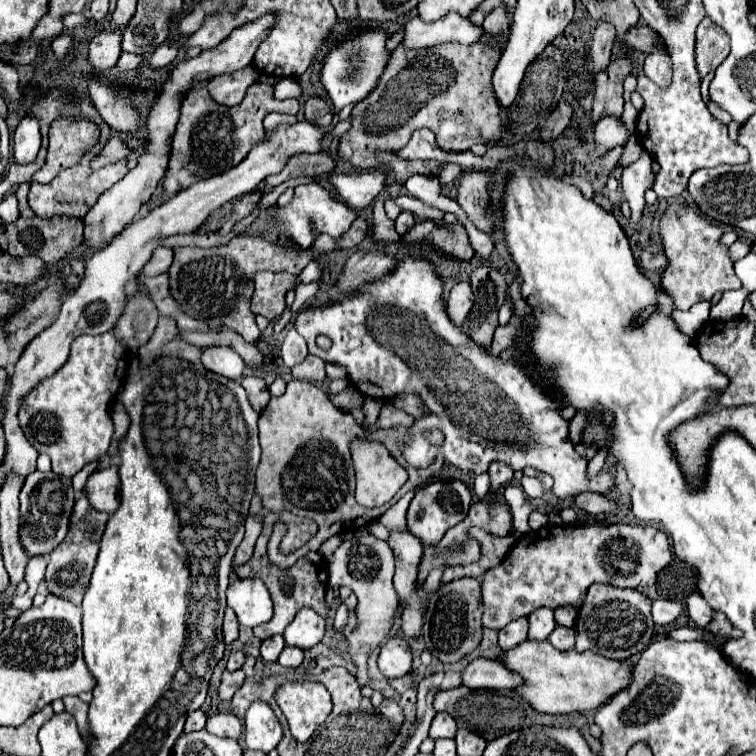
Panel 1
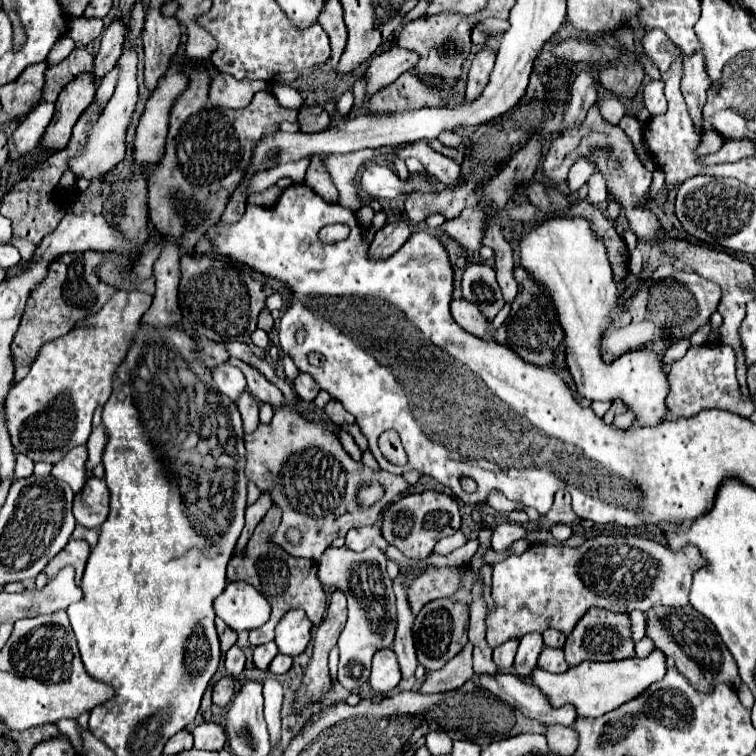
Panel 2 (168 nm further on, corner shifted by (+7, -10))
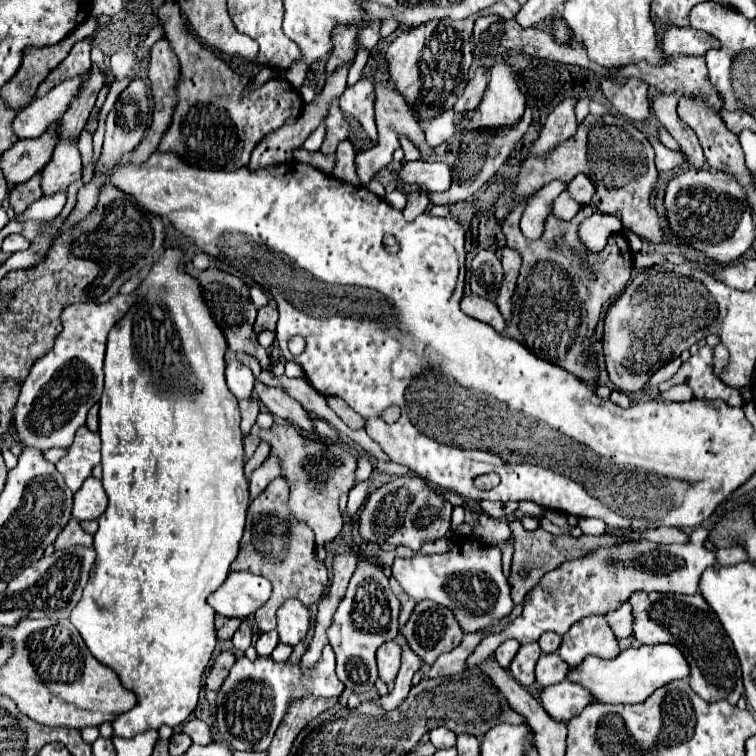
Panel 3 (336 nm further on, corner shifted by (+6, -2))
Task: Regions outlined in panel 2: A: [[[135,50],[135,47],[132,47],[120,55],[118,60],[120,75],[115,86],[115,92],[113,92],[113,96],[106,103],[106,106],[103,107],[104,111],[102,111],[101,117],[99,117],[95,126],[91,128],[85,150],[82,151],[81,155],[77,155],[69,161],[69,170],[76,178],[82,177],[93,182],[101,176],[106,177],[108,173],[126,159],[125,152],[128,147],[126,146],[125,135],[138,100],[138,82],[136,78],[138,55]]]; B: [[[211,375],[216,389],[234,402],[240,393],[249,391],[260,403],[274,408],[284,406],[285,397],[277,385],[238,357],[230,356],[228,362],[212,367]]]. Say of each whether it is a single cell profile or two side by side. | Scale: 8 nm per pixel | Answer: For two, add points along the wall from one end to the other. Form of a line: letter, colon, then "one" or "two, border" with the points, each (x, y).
A: one
B: two, border (228, 363), (236, 366), (242, 373), (245, 379), (246, 390)

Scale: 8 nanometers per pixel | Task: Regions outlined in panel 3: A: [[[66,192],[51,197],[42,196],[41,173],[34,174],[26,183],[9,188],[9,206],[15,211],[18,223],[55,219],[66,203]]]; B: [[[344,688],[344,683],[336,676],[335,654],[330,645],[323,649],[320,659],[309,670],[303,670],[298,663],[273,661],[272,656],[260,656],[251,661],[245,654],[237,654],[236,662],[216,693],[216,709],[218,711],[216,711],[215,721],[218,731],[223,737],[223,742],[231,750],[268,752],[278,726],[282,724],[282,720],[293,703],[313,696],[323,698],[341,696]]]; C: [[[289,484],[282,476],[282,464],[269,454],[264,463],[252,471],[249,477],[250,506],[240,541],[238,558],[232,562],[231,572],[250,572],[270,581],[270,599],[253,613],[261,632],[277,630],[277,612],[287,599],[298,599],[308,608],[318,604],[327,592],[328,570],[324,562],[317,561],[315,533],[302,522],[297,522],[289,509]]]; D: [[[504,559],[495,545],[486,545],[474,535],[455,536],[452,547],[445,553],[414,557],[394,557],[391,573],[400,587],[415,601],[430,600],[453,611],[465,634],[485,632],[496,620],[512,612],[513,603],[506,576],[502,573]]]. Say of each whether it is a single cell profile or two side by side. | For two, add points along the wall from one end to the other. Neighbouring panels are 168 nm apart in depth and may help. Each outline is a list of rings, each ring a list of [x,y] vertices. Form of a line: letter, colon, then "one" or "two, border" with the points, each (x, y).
A: two, border (43, 196), (34, 200), (16, 214)
B: one
C: two, border (281, 476), (276, 476), (251, 499)
D: one

